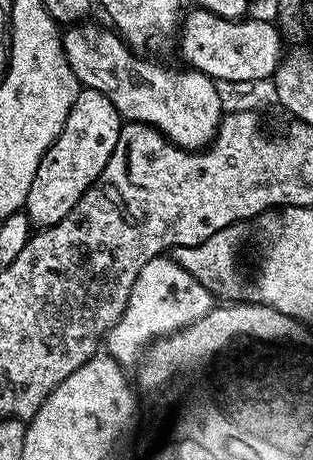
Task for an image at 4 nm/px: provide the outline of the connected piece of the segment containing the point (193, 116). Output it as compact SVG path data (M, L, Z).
M89 22L66 26L61 36L61 44L65 50L67 61L82 88L90 87L103 93L103 97L107 97L107 101L111 101L111 105L115 105L122 120L130 123L153 124L177 147L186 147L189 151L208 148L209 143L217 136L217 130L223 118L220 91L222 88L215 80L210 75L204 75L202 71L192 69L176 71L173 67L164 67L161 63L152 63L149 59L141 59L149 57L142 57L134 51L121 38L120 34L114 33L108 26L105 26L106 28L96 27L95 24Z

